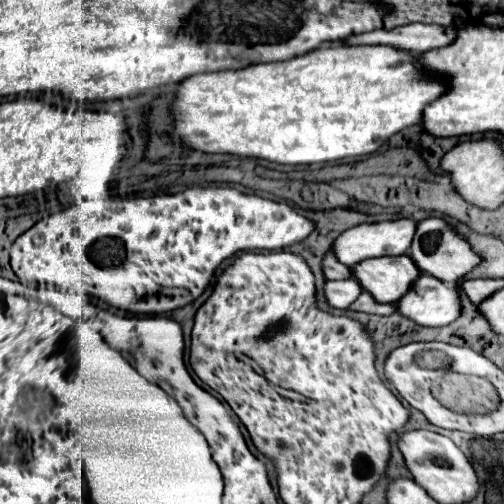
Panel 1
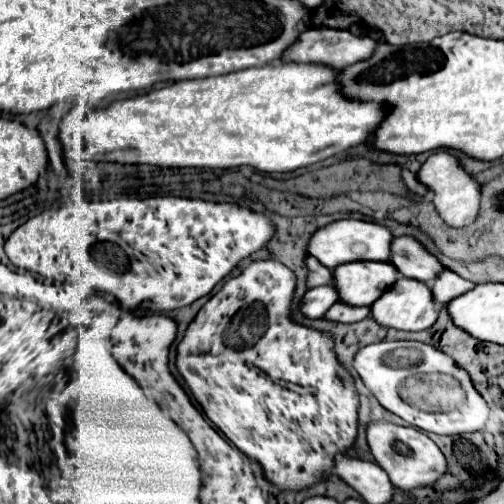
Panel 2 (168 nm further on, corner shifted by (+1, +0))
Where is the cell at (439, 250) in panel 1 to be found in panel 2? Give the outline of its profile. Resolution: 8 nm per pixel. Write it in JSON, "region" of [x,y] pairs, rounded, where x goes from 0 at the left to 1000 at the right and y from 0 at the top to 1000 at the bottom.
{"region":[[[796,468],[780,476],[776,524],[784,524],[800,548],[847,563],[871,552],[871,544],[883,536],[879,524],[823,468]]]}

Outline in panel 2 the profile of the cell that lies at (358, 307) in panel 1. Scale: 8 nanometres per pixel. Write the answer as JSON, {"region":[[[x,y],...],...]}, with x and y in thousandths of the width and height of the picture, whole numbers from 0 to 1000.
{"region":[[[669,599],[653,611],[653,619],[645,623],[649,635],[665,635],[665,639],[681,639],[681,643],[696,643],[696,639],[712,639],[720,631],[736,627],[736,611],[720,611],[720,607],[696,607],[696,603],[681,603]]]}

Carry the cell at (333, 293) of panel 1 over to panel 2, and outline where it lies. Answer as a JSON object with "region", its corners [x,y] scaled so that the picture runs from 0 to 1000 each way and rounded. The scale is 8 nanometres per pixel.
{"region":[[[629,567],[617,571],[597,603],[597,619],[613,631],[637,631],[665,599],[673,595],[673,583],[665,579],[665,567]]]}

